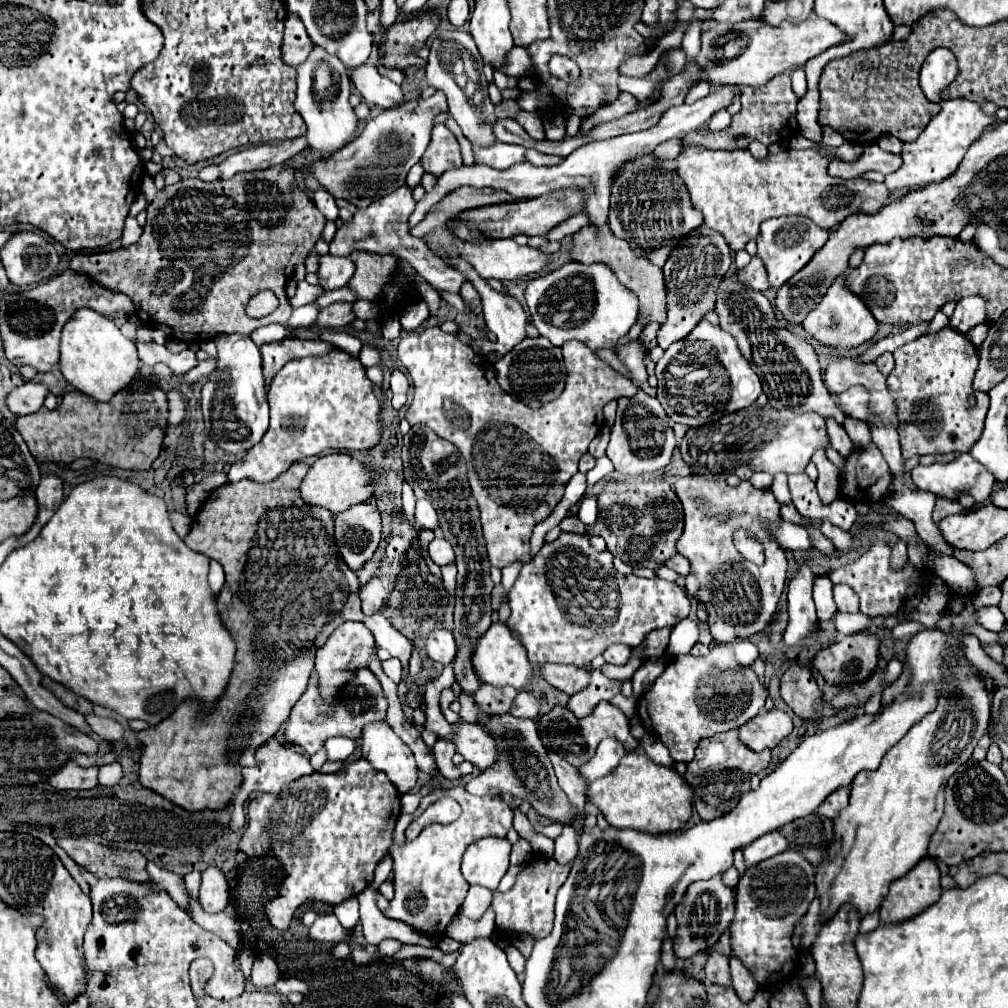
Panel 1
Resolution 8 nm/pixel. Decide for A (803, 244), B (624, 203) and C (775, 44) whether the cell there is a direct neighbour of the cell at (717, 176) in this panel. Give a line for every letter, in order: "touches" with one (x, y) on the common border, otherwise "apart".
A: touches (792, 215)
B: touches (687, 191)
C: apart

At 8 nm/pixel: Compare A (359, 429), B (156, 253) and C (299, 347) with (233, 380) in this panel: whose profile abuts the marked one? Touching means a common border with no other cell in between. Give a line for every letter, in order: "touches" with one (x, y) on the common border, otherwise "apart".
A: touches (267, 428)
B: touches (232, 333)
C: touches (261, 368)

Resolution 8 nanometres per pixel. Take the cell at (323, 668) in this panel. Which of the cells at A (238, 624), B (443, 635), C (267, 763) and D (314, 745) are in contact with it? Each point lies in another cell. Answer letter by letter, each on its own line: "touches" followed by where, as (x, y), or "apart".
A: touches (335, 629)
B: apart
C: apart
D: touches (340, 687)

